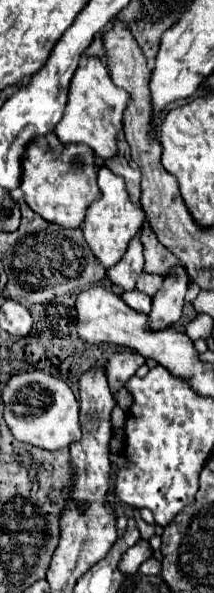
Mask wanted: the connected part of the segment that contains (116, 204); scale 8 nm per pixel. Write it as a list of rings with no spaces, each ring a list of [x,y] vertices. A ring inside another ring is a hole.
[[[99,167],[97,171],[97,179],[99,179],[99,189],[101,189],[101,199],[93,201],[87,207],[85,213],[85,223],[83,223],[83,233],[85,233],[85,241],[91,247],[91,251],[95,253],[95,257],[99,259],[99,263],[109,269],[111,265],[119,263],[119,257],[123,257],[129,241],[141,233],[143,221],[145,221],[145,211],[141,209],[141,205],[133,203],[129,199],[129,193],[125,189],[125,181],[123,177],[115,175],[113,171],[109,171],[107,167]]]

